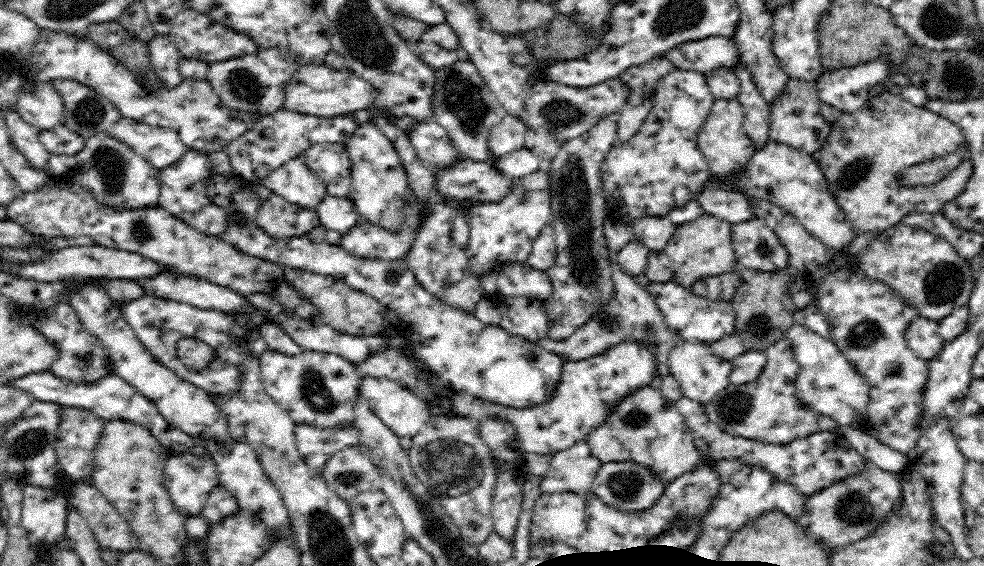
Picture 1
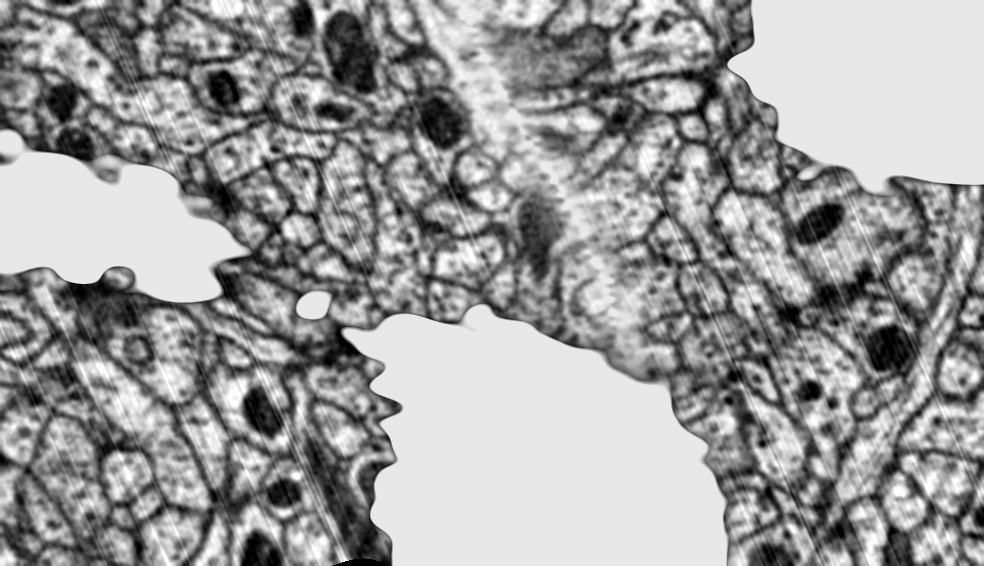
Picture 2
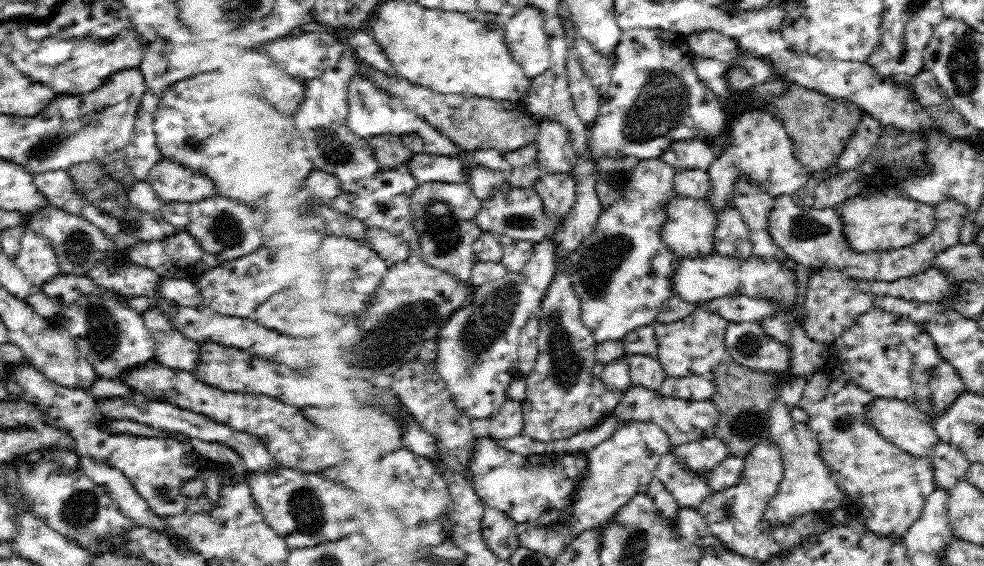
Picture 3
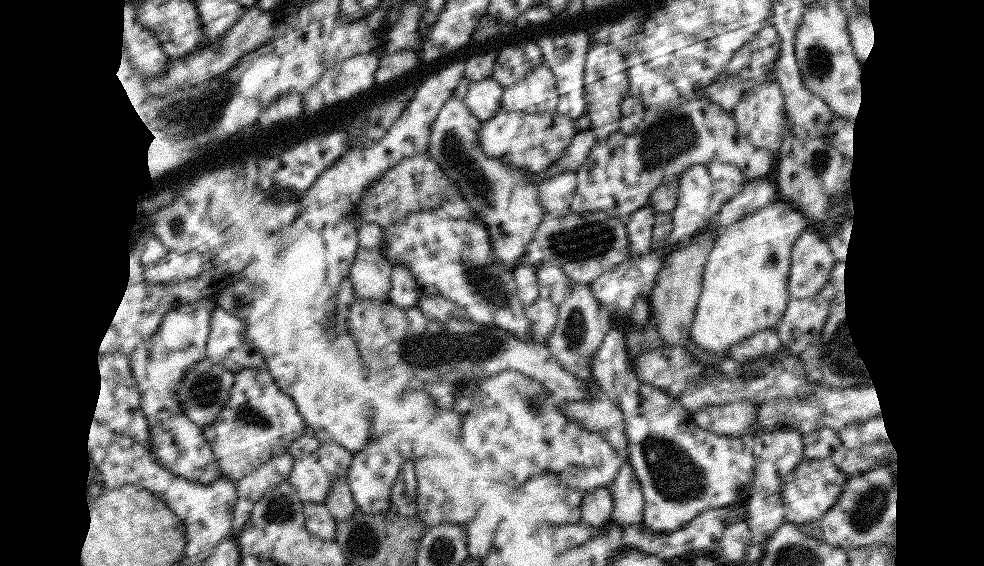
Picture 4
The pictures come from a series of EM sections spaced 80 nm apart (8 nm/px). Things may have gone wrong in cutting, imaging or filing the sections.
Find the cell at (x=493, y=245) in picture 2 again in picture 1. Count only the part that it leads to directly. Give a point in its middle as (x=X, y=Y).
(x=502, y=234)

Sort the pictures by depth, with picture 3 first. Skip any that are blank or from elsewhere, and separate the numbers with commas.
3, 4, 1, 2

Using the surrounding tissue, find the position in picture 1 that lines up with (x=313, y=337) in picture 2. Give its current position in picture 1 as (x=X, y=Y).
(x=360, y=321)

